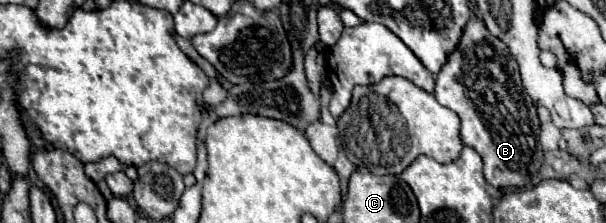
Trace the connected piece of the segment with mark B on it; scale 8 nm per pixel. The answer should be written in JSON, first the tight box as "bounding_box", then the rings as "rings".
{"bounding_box":[436,16,542,188],"rings":[[[474,16],[462,40],[436,76],[436,100],[454,110],[462,122],[460,138],[484,160],[484,178],[494,188],[526,188],[542,164],[540,122],[532,98],[524,92],[520,72],[508,48]]]}

